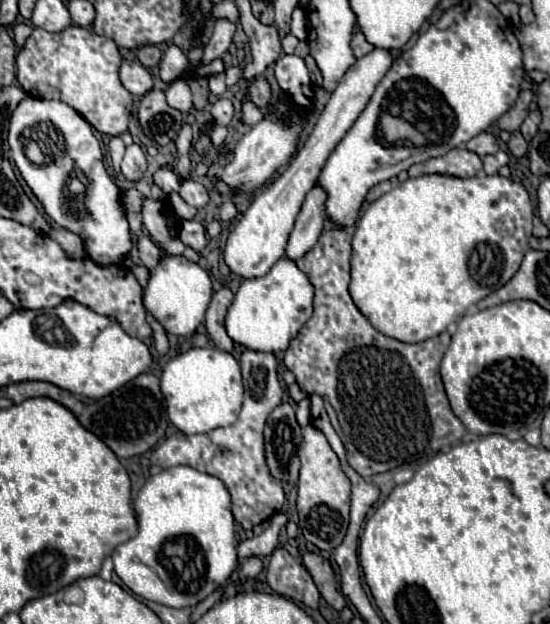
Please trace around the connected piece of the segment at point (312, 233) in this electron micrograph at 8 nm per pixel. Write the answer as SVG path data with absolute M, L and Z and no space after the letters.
M318 185L306 195L306 201L300 209L300 215L296 217L294 229L288 239L286 259L298 261L316 245L316 241L322 233L324 221L326 221L324 199L326 199L326 193L322 193L322 189L318 189Z

